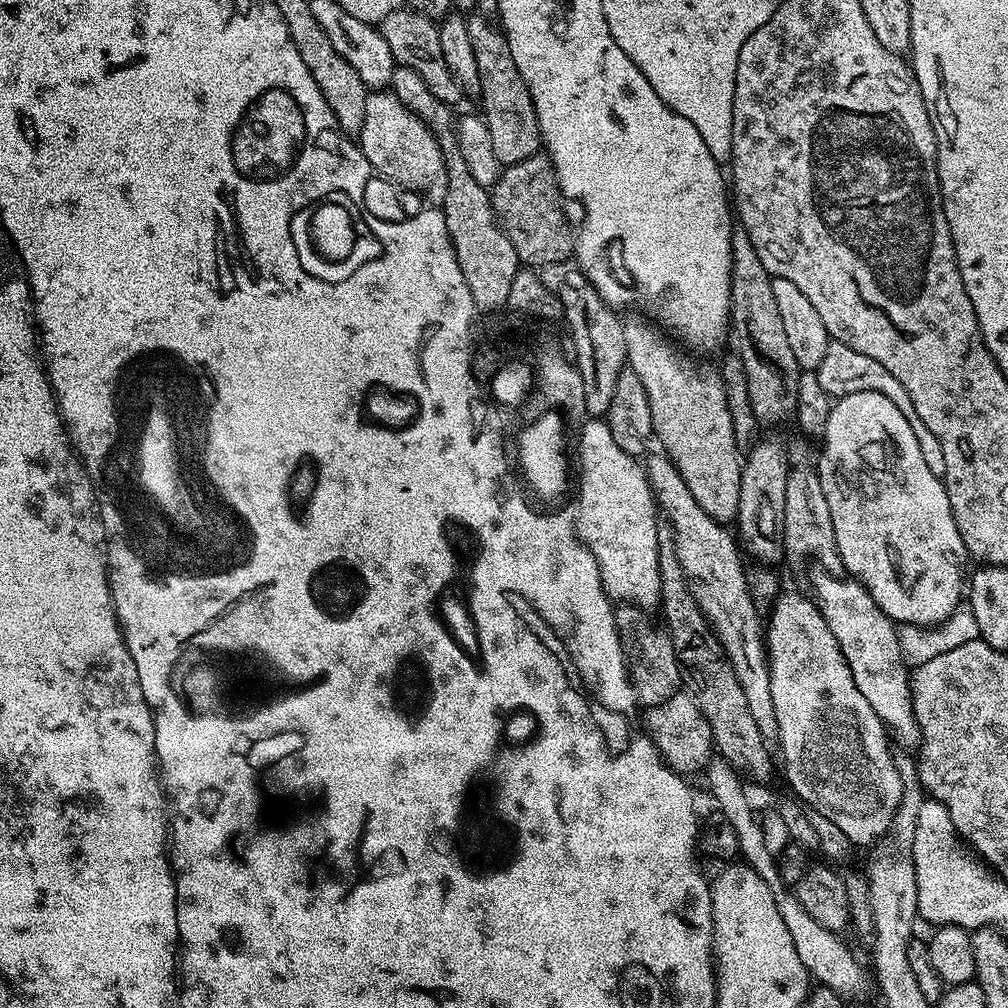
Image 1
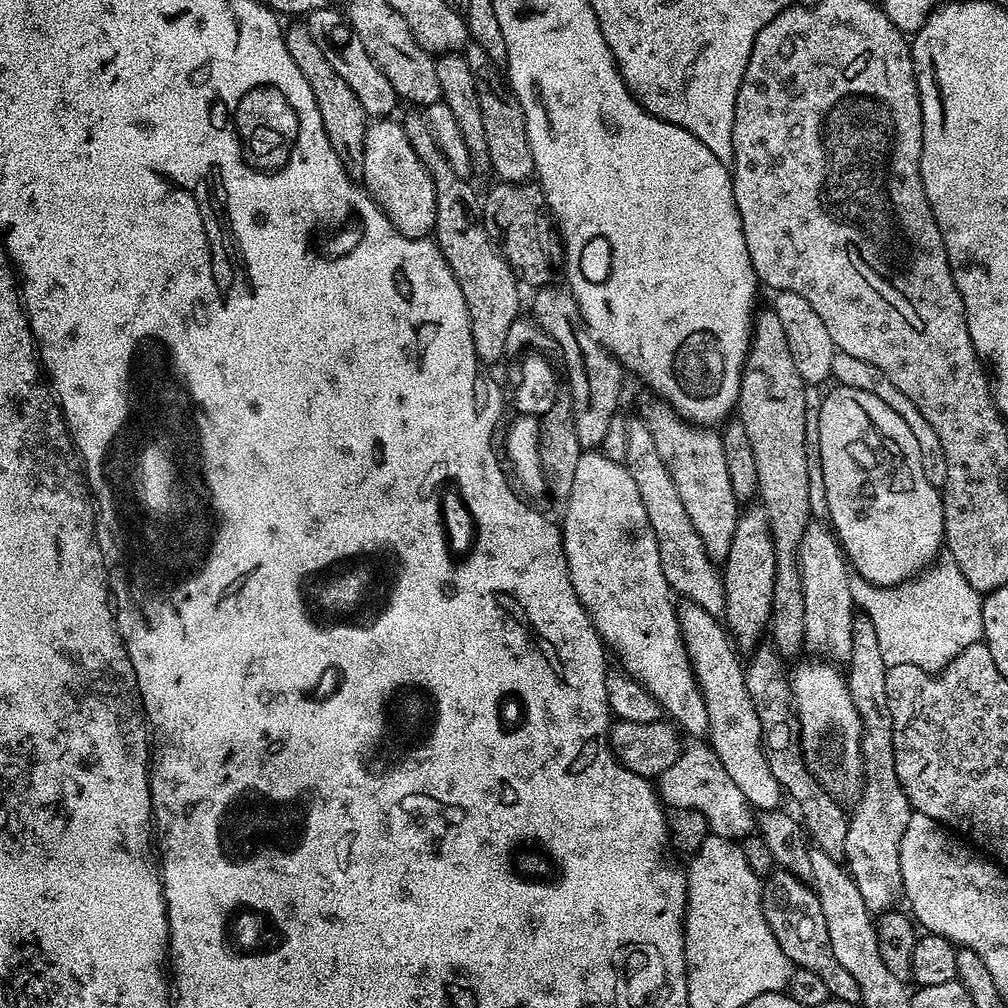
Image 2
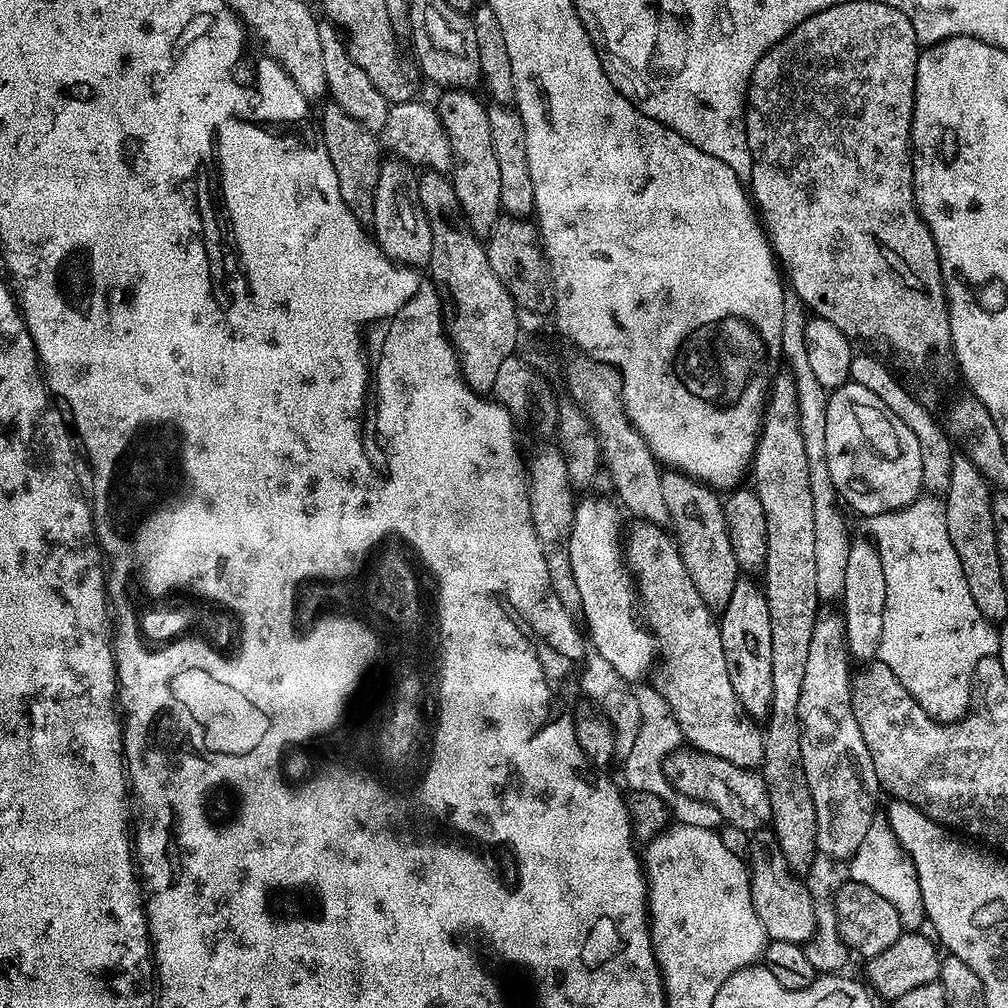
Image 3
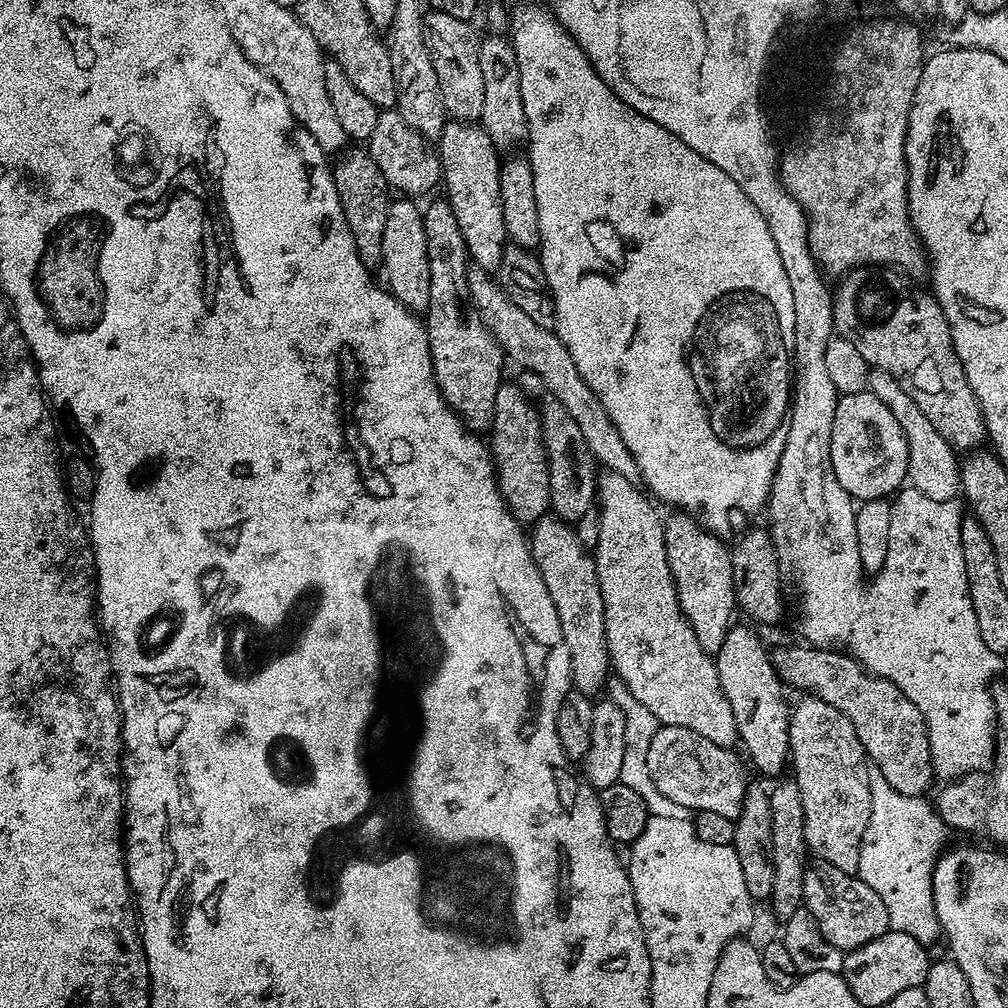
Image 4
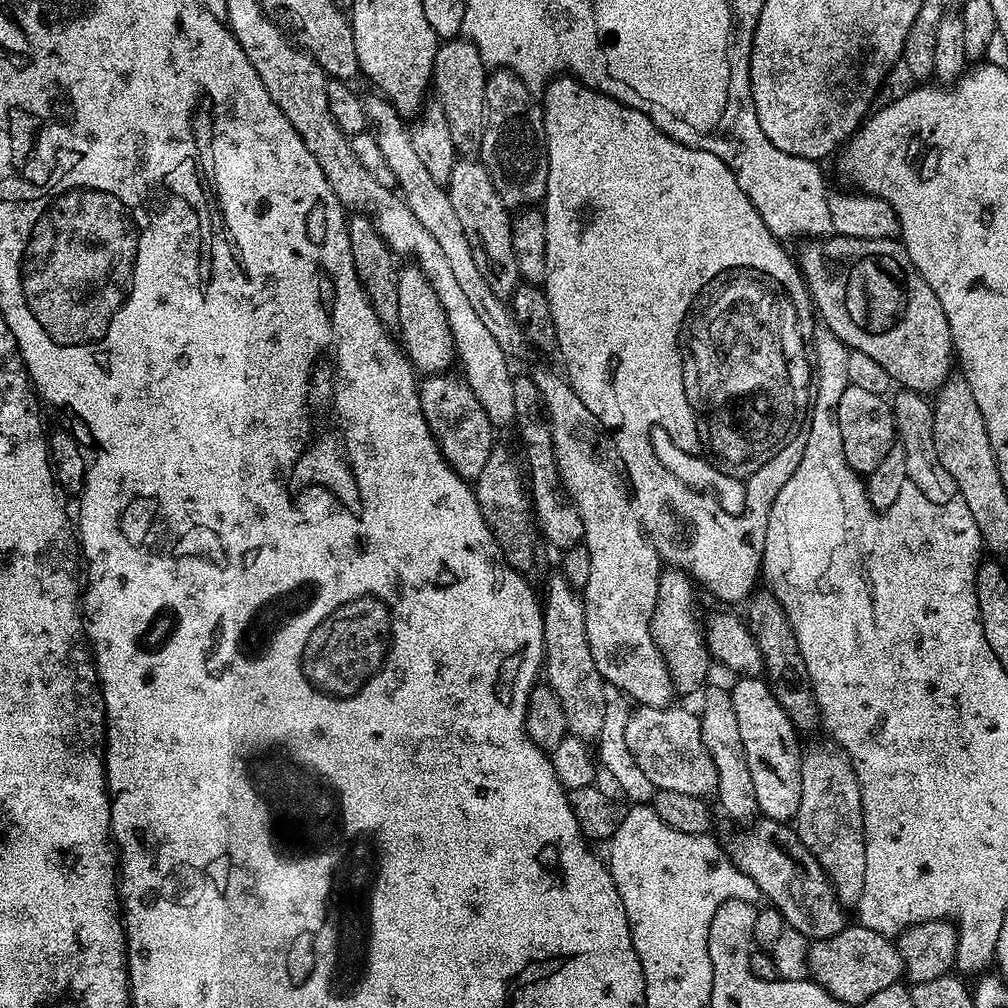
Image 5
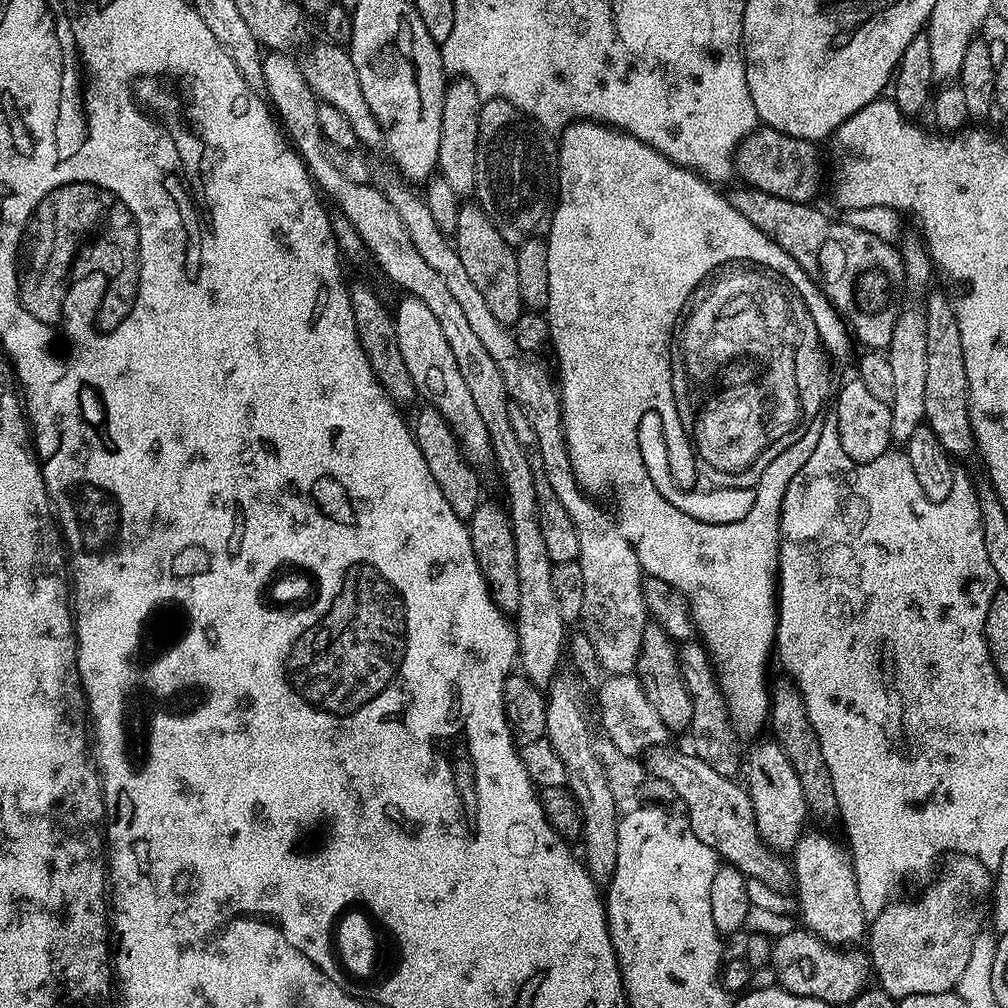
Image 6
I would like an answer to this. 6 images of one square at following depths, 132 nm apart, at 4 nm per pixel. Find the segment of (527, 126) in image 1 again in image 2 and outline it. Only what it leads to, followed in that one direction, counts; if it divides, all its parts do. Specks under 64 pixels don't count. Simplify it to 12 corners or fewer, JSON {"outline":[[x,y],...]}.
{"outline":[[466,48],[491,171],[535,177],[524,111],[501,65]]}

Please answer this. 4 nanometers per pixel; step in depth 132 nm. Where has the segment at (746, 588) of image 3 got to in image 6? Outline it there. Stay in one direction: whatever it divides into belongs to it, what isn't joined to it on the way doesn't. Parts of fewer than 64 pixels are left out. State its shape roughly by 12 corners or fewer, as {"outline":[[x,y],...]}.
{"outline":[[775,739],[747,753],[760,839],[788,854],[810,813]]}

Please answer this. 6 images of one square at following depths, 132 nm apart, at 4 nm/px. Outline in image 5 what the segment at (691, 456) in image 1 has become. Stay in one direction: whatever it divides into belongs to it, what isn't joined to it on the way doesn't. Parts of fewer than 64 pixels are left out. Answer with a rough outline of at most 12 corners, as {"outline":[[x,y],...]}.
{"outline":[[667,567],[651,636],[673,677],[705,687],[712,659],[695,581]]}

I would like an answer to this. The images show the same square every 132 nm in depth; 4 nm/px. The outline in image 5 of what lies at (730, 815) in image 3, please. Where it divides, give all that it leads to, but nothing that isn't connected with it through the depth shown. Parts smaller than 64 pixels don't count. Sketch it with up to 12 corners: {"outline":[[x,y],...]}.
{"outline":[[641,707],[626,726],[659,791],[711,797],[700,717]]}

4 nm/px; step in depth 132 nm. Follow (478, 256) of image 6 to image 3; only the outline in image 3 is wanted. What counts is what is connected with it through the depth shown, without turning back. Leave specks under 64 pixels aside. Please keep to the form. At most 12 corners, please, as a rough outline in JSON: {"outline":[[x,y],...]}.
{"outline":[[450,88],[434,107],[456,167],[458,202],[476,235],[502,215],[485,101]]}

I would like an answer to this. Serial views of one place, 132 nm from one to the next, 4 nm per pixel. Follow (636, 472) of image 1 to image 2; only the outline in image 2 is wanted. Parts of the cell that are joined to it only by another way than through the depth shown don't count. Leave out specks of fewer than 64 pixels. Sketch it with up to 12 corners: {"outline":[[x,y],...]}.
{"outline":[[583,451],[561,536],[623,671],[708,732],[638,486]]}

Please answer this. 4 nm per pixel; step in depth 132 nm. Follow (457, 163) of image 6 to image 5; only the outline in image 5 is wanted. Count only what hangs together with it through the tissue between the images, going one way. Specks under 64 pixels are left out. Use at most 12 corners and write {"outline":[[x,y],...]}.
{"outline":[[470,40],[437,47],[432,84],[450,142],[482,146],[489,69]]}

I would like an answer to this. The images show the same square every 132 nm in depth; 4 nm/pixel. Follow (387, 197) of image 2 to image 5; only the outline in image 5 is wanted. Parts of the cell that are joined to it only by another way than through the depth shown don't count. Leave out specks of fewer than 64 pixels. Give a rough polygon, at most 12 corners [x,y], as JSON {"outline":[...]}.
{"outline":[[398,271],[398,340],[420,374],[444,374],[456,347],[426,274]]}

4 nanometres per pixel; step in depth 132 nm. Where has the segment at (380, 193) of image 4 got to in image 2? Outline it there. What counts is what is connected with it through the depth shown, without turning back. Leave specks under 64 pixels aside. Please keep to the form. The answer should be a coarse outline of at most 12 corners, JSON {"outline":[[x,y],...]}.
{"outline":[[307,23],[286,50],[314,90],[322,126],[349,173],[364,166],[370,118]]}

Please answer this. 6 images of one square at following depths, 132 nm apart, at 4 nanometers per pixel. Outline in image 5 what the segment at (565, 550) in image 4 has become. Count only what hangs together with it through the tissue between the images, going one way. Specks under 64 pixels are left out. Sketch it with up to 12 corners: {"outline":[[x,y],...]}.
{"outline":[[563,574],[542,592],[547,687],[571,735],[595,742],[605,679],[584,597]]}

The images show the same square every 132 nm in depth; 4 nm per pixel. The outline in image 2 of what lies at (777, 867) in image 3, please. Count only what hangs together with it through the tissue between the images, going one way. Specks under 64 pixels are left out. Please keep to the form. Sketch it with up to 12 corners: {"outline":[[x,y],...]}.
{"outline":[[793,872],[763,881],[766,920],[796,968],[859,1005],[820,898]]}

